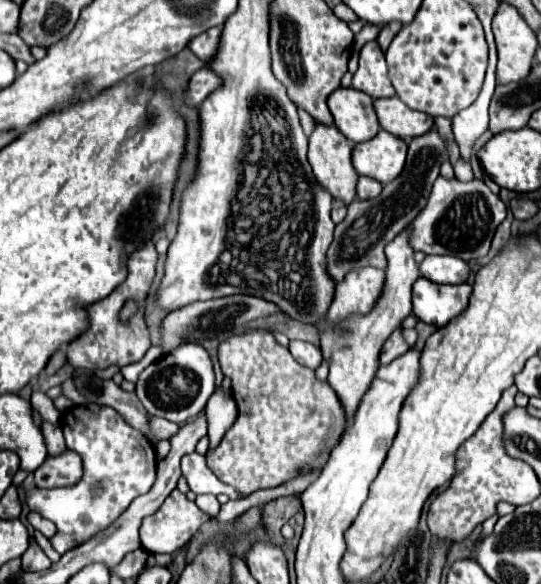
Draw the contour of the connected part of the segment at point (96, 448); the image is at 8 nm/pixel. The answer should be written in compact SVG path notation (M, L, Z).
M86 404L66 410L60 426L64 430L66 446L78 452L84 462L84 476L80 482L64 488L26 490L26 504L32 512L38 512L58 526L60 534L50 538L50 544L58 554L64 554L114 522L136 496L146 494L154 486L156 450L138 430L126 424L126 420L108 406Z

